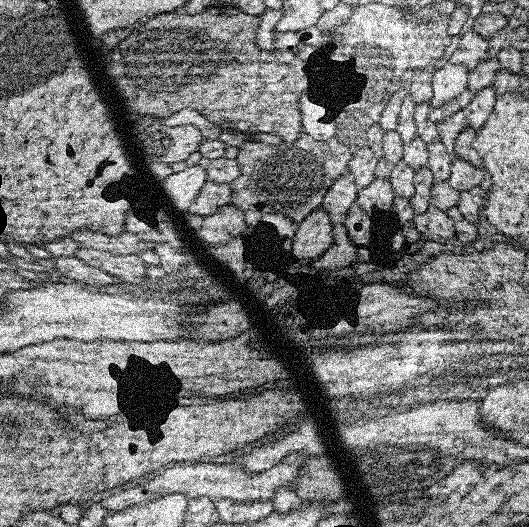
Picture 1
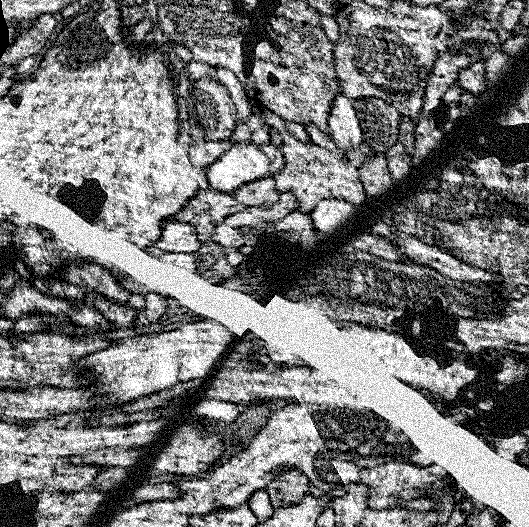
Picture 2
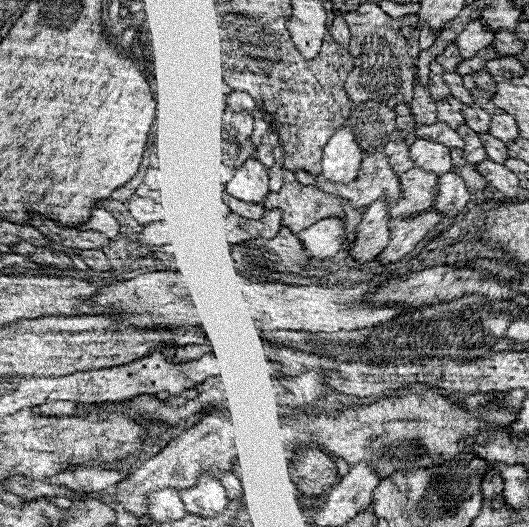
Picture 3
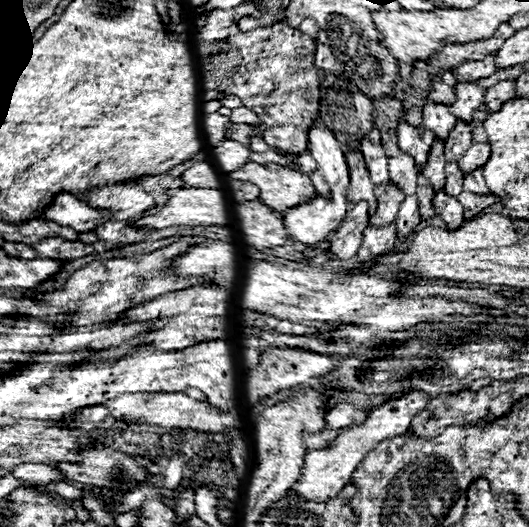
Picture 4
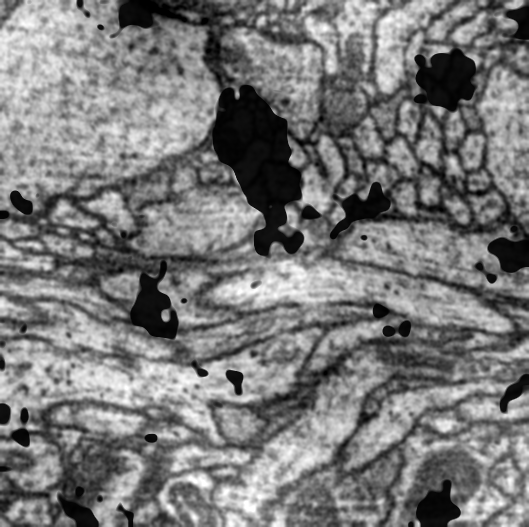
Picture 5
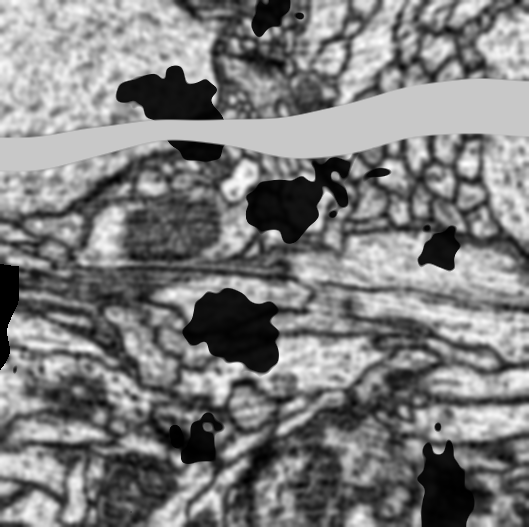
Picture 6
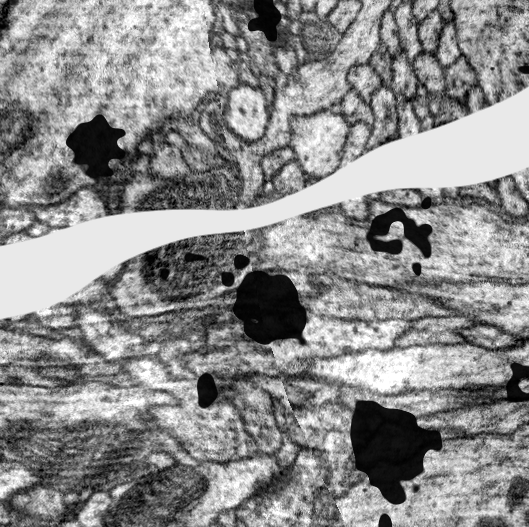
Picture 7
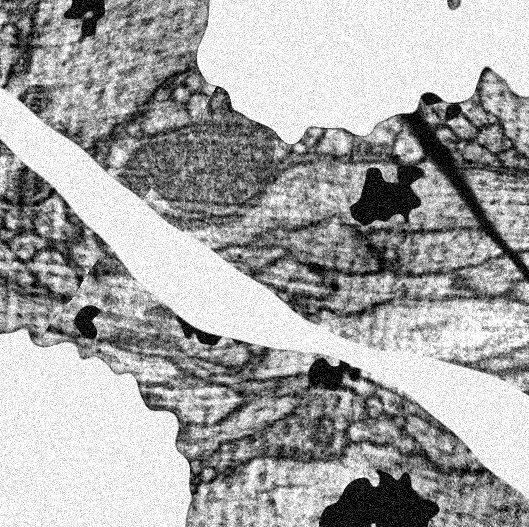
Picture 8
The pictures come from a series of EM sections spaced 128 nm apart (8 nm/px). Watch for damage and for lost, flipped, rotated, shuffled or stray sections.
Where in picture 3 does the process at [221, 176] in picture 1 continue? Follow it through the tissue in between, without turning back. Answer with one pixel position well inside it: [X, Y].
[277, 175]

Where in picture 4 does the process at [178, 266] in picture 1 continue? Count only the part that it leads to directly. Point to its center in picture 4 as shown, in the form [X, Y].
[118, 232]

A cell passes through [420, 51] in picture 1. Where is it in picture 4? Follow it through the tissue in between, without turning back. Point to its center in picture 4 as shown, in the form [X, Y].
[341, 7]

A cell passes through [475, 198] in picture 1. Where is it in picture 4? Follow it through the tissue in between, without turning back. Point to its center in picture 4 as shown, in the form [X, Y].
[474, 181]

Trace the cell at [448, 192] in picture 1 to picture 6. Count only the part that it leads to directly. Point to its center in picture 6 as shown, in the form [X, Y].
[440, 180]

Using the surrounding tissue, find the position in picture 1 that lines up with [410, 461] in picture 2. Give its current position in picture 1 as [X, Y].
[412, 494]

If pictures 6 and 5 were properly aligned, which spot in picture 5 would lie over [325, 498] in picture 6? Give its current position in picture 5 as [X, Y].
[322, 510]

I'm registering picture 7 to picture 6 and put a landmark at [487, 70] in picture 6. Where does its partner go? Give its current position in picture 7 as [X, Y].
[463, 34]

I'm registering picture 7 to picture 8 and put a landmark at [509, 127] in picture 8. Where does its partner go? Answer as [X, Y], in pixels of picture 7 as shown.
[473, 55]

